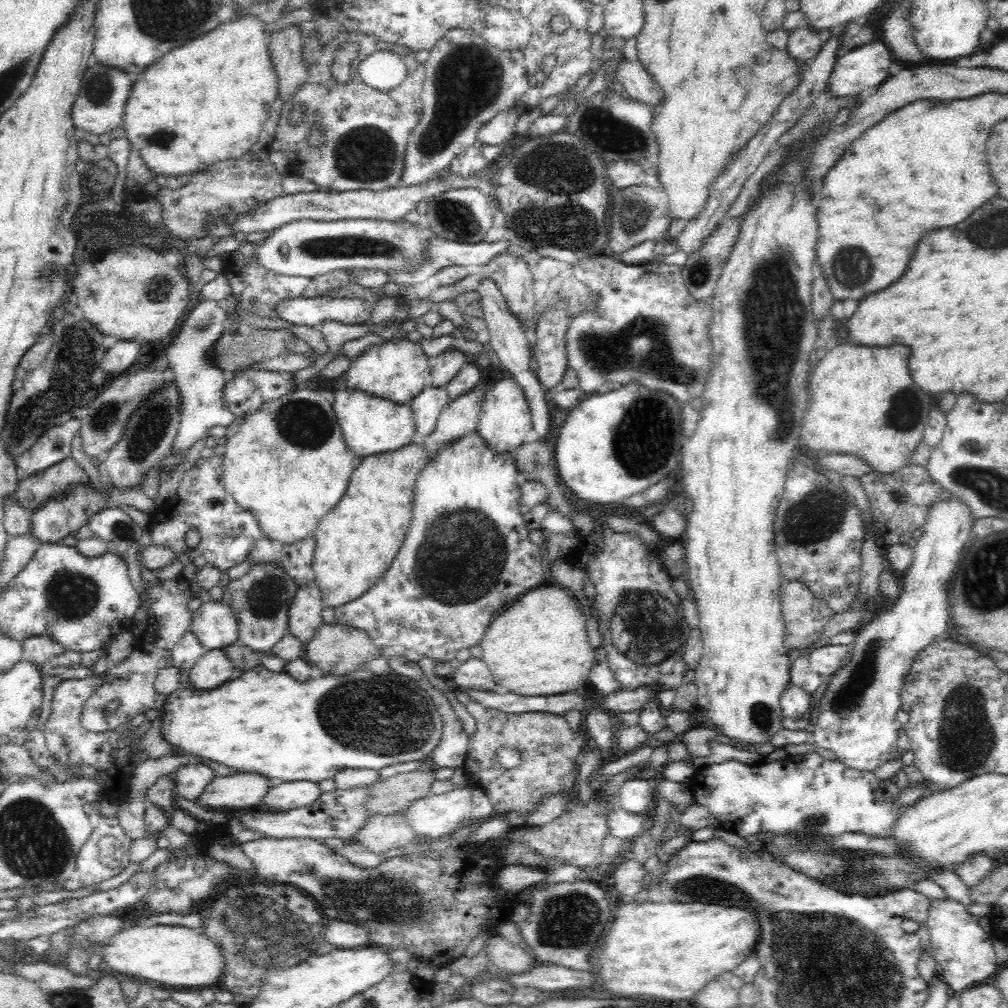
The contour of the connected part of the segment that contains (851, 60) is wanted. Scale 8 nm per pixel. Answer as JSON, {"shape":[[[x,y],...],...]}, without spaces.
{"shape":[[[872,41],[856,47],[836,60],[827,92],[835,98],[862,96],[888,79],[890,64],[892,54],[885,43]]]}

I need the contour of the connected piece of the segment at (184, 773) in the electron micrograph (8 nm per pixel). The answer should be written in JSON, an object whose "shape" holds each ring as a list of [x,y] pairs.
{"shape":[[[195,761],[180,765],[170,775],[175,786],[174,791],[192,802],[195,802],[198,793],[203,791],[204,785],[214,776],[215,773],[208,765]]]}

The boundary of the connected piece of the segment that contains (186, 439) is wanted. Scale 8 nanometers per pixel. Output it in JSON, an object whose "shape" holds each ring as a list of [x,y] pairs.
{"shape":[[[207,299],[202,301],[189,315],[185,315],[179,333],[174,334],[175,341],[167,348],[164,360],[174,374],[174,385],[177,387],[179,406],[179,423],[177,435],[171,444],[171,454],[186,454],[194,444],[206,437],[208,430],[214,426],[228,426],[235,420],[230,411],[224,390],[230,384],[224,372],[212,367],[209,348],[215,338],[223,331],[222,320],[228,317],[222,302]]]}

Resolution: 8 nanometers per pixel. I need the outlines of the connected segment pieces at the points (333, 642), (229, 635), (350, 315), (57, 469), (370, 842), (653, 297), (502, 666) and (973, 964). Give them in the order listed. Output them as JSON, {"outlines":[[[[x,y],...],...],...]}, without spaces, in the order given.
{"outlines":[[[[335,622],[322,625],[314,634],[312,640],[305,643],[302,650],[302,658],[310,665],[318,668],[323,676],[346,676],[348,672],[366,669],[364,664],[378,658],[379,652],[372,639],[364,631]]],[[[221,602],[200,605],[193,613],[189,632],[198,642],[210,650],[221,650],[232,646],[238,639],[238,622],[233,609]]],[[[298,297],[280,300],[273,306],[275,318],[288,324],[318,327],[323,320],[335,320],[351,325],[364,323],[373,304],[362,299],[320,299]]],[[[70,456],[24,479],[19,478],[13,496],[22,507],[32,512],[48,497],[80,481],[88,483],[86,471]]],[[[402,813],[369,816],[350,842],[382,857],[383,853],[414,843],[414,835],[404,822]]],[[[599,255],[593,258],[585,258],[579,260],[573,268],[572,277],[576,278],[584,286],[587,286],[589,294],[589,309],[580,309],[577,315],[574,315],[567,326],[564,333],[565,355],[568,360],[568,369],[572,369],[576,373],[577,388],[584,394],[594,395],[598,392],[600,386],[604,384],[614,384],[617,387],[626,386],[630,382],[635,382],[652,392],[664,392],[671,396],[678,403],[686,403],[690,398],[698,398],[702,388],[704,388],[704,380],[708,376],[708,356],[712,350],[710,344],[706,342],[706,328],[708,328],[708,320],[712,314],[709,302],[696,302],[688,292],[681,276],[682,269],[678,265],[670,265],[657,259],[656,263],[646,264],[644,266],[628,266],[617,260],[617,257],[607,257]]],[[[549,582],[547,586],[527,591],[496,616],[480,642],[482,658],[488,663],[494,680],[507,693],[526,697],[584,693],[591,684],[590,672],[596,664],[586,622],[576,598]]],[[[951,898],[929,899],[926,926],[929,936],[929,950],[935,963],[942,966],[942,978],[957,996],[964,989],[984,984],[1001,967],[990,935],[972,916],[965,906]]]]}

